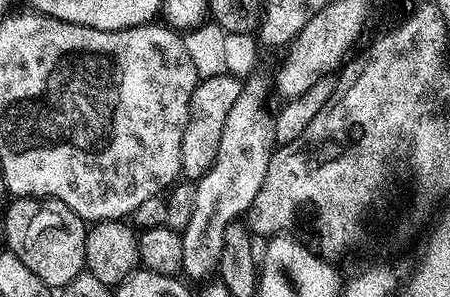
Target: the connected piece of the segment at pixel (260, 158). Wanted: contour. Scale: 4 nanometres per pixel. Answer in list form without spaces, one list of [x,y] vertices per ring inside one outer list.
[[[256,77],[245,79],[236,104],[226,113],[216,160],[197,179],[196,208],[192,208],[188,228],[181,231],[184,244],[182,274],[187,279],[202,278],[217,269],[224,248],[224,228],[249,211],[252,200],[256,200],[256,192],[260,192],[260,184],[264,184],[268,160],[276,143],[274,120],[271,111],[266,111],[266,82]]]

